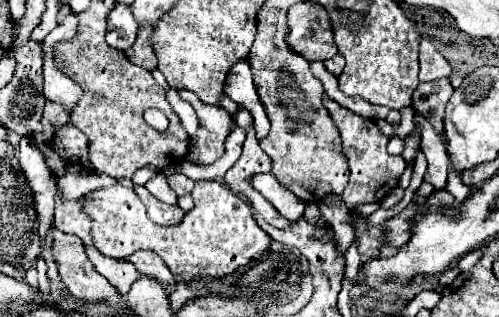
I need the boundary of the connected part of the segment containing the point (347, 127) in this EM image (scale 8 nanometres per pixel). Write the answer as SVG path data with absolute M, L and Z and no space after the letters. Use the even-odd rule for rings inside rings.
M324 98L324 104L340 132L342 154L346 156L346 160L350 164L350 182L348 182L346 190L342 192L342 200L346 202L348 208L352 208L356 204L366 204L366 202L382 202L398 186L398 178L402 176L406 162L402 160L402 156L392 156L386 152L388 138L378 130L376 124L372 124L372 120L364 120L362 116L346 110L344 106L340 106L338 102L334 102L330 98Z

